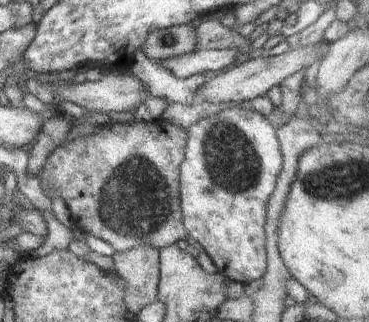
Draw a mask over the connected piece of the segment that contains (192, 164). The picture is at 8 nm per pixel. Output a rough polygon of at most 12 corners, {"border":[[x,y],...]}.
{"border":[[273,118],[187,129],[184,229],[240,285],[267,268]]}

